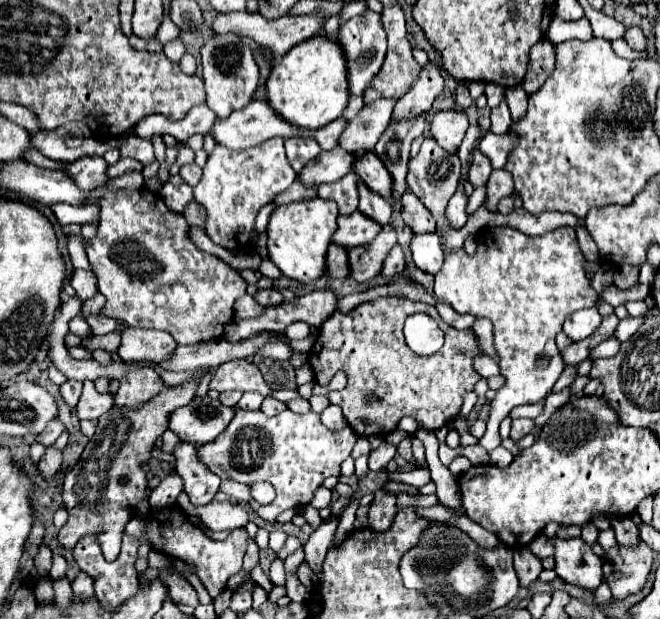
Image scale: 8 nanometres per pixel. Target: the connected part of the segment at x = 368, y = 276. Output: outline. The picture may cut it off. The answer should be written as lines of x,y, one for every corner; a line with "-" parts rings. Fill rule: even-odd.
384,226
374,242
350,248
350,278
354,282
366,282
378,276
382,262
394,244
396,232
392,232
390,226

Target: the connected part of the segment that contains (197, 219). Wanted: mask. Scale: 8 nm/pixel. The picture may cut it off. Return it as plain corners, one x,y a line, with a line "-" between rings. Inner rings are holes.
192,202
192,204
186,208
186,214
184,214
186,222
202,228
202,218
204,218
204,214
200,214
200,212
202,212
202,210
196,206
196,202

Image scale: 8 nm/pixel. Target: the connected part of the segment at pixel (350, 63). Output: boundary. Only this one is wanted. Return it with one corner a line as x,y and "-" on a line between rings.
368,10
360,16
344,22
336,34
338,46
346,50
346,70
350,70
350,96
358,96
366,90
370,80
380,72
386,56
386,32
380,22
380,14

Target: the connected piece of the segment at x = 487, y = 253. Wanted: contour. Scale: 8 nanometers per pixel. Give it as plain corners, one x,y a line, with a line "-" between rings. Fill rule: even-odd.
496,226
492,230
488,228
478,238
476,254
468,256
464,250
446,254
446,262
436,274
434,294
438,300
450,304
456,312
484,316
494,324
494,348
500,356
498,368
506,382
490,402
490,416
486,422
488,430
480,438
480,444
490,452
500,446
498,426
510,414
510,410
520,404
536,404
546,398
564,372
564,362
554,338
558,332
562,332
562,322
566,316
580,308
596,306
598,302
598,294
590,288
590,280
584,274
584,254
578,246
576,232
570,226
560,226
544,236
526,236
510,226

